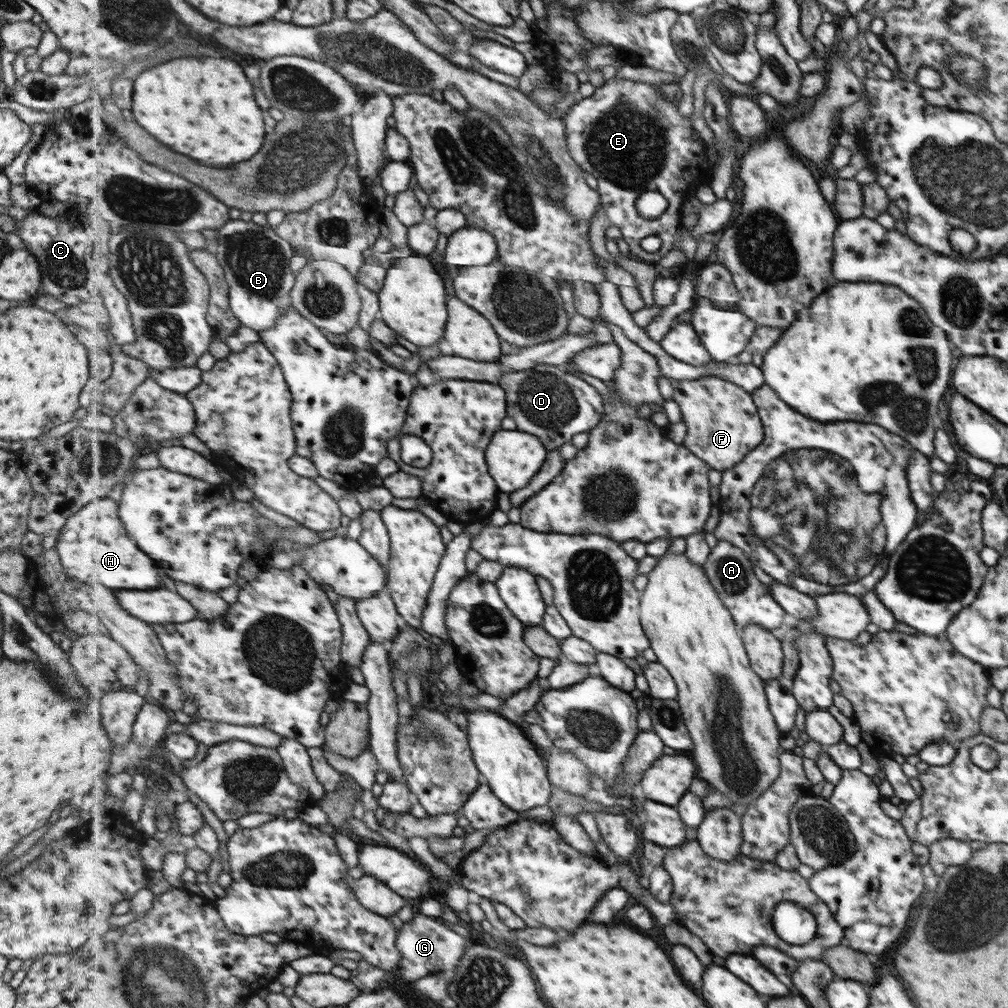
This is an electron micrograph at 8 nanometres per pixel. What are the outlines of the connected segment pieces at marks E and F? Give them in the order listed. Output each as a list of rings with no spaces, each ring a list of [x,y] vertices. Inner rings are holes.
[[[609,79],[603,86],[595,90],[593,95],[590,97],[578,99],[565,113],[563,121],[567,131],[566,143],[568,151],[577,161],[579,166],[583,168],[583,170],[589,172],[593,175],[593,177],[595,177],[595,179],[597,179],[598,192],[602,199],[602,209],[608,218],[608,222],[619,228],[622,238],[625,242],[627,242],[628,246],[632,250],[632,256],[646,262],[654,262],[661,260],[664,256],[667,256],[668,253],[673,252],[676,242],[675,237],[678,234],[678,231],[682,228],[682,213],[685,202],[689,200],[691,196],[690,193],[697,190],[697,188],[701,188],[701,186],[710,186],[711,180],[713,180],[713,167],[716,167],[716,164],[713,164],[712,166],[709,165],[709,162],[707,161],[707,148],[703,143],[703,140],[701,140],[701,136],[699,136],[699,134],[695,131],[695,128],[693,128],[690,117],[685,117],[679,114],[679,108],[677,108],[676,100],[668,100],[668,98],[666,98],[666,96],[664,96],[658,88],[655,88],[654,85],[648,83],[626,79]],[[645,192],[659,192],[660,194],[663,194],[663,196],[667,198],[667,202],[669,202],[667,211],[655,220],[647,220],[639,214],[639,211],[637,211],[637,200],[639,200],[639,198],[641,198],[641,194],[645,194]],[[647,236],[659,237],[661,240],[662,246],[657,252],[648,253],[641,248],[641,240],[643,240],[643,238],[647,238]]]
[[[703,376],[697,380],[673,378],[671,384],[674,387],[673,400],[680,407],[687,426],[682,443],[713,469],[735,468],[762,442],[765,435],[763,424],[754,397],[747,389],[715,376]]]

